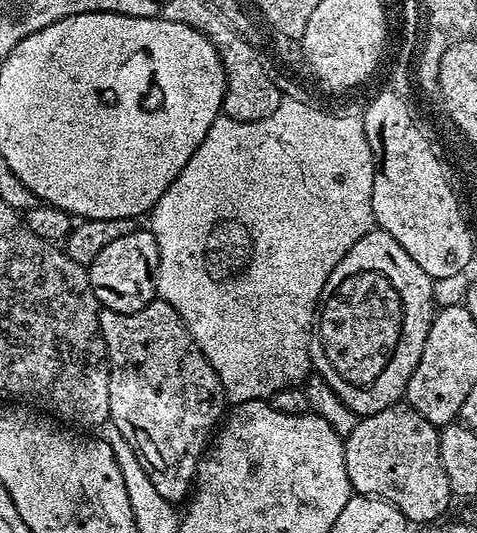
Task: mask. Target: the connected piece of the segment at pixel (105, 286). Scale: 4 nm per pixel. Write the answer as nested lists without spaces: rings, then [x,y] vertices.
[[[136,227],[129,235],[113,239],[101,255],[93,259],[87,270],[91,286],[100,306],[115,313],[136,313],[149,302],[156,300],[155,272],[159,270],[159,248],[150,228]]]

